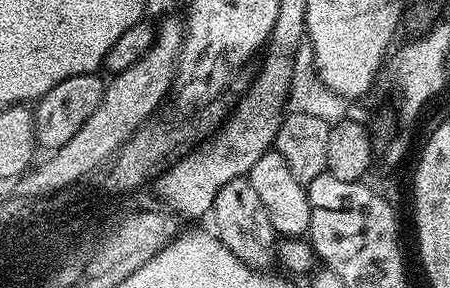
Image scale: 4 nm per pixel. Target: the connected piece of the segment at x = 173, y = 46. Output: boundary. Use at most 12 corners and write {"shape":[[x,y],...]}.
{"shape":[[168,18],[62,148],[23,175],[55,195],[112,158],[176,81],[185,23]]}

